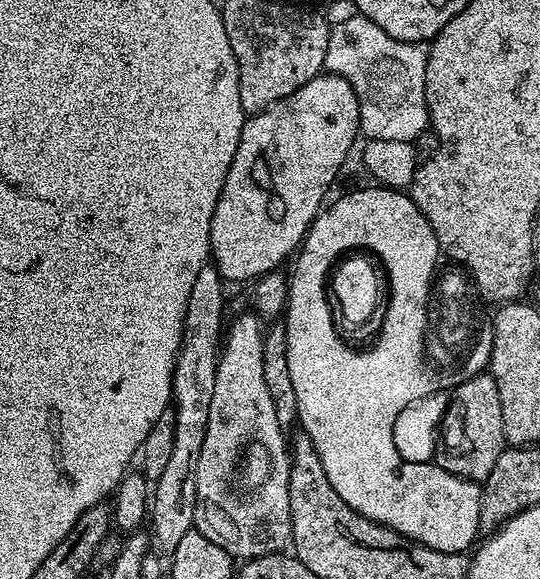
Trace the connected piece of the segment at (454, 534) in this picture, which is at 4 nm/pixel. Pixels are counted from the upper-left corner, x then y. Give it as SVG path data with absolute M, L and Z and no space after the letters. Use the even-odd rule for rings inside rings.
M387 187L372 188L376 189L356 189L338 198L332 206L329 204L321 208L294 257L296 266L288 281L288 303L282 324L286 331L290 383L294 383L294 395L298 399L298 425L302 432L310 435L314 451L318 451L322 471L326 471L326 479L330 479L330 487L334 487L334 491L338 491L338 495L354 507L354 511L398 531L418 545L434 551L464 553L477 544L476 533L481 532L481 486L465 477L447 473L435 463L404 461L392 438L398 413L409 405L411 397L418 397L417 391L424 386L420 383L419 348L422 294L434 285L432 272L436 269L436 260L441 260L442 250L430 223L418 211L411 196ZM356 244L380 249L380 253L384 253L384 261L388 261L388 269L392 269L392 313L388 313L384 341L374 343L369 349L357 349L333 335L332 325L328 325L328 309L324 309L324 289L320 289L328 260L339 249L344 249L344 245Z

